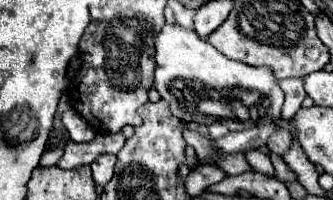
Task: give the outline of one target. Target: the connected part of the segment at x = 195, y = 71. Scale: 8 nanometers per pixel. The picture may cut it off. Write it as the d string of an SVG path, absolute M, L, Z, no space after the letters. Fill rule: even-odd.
M165 23L161 27L161 33L155 37L155 81L153 89L159 91L161 99L169 103L171 113L179 119L185 121L185 113L189 113L189 103L197 87L209 87L221 93L233 91L233 89L247 89L247 91L259 91L267 95L269 99L269 109L263 121L275 121L281 117L281 107L283 107L283 91L279 89L279 83L275 77L271 77L271 71L267 67L251 67L241 61L227 59L223 53L219 53L213 45L205 43L203 39L197 37L195 31L189 31L181 25L169 25Z

